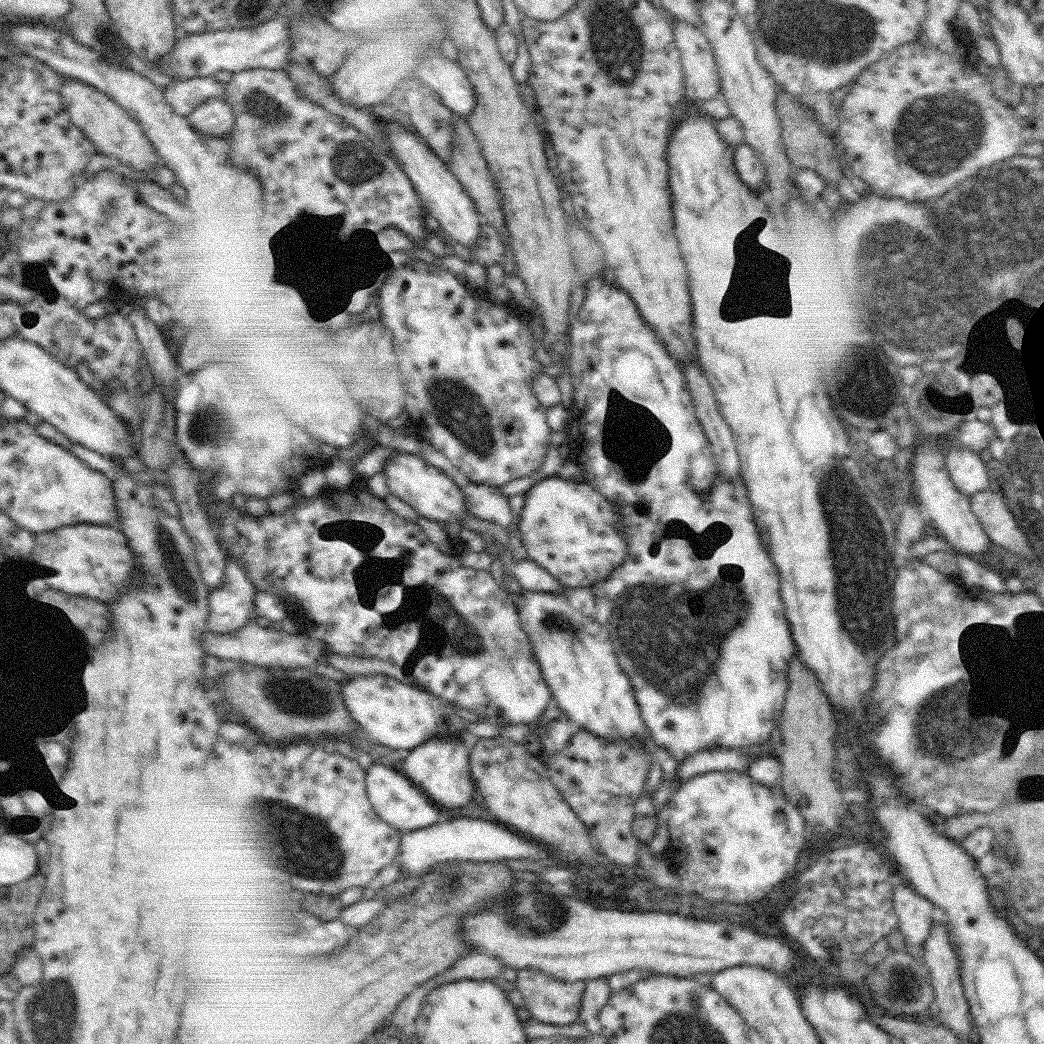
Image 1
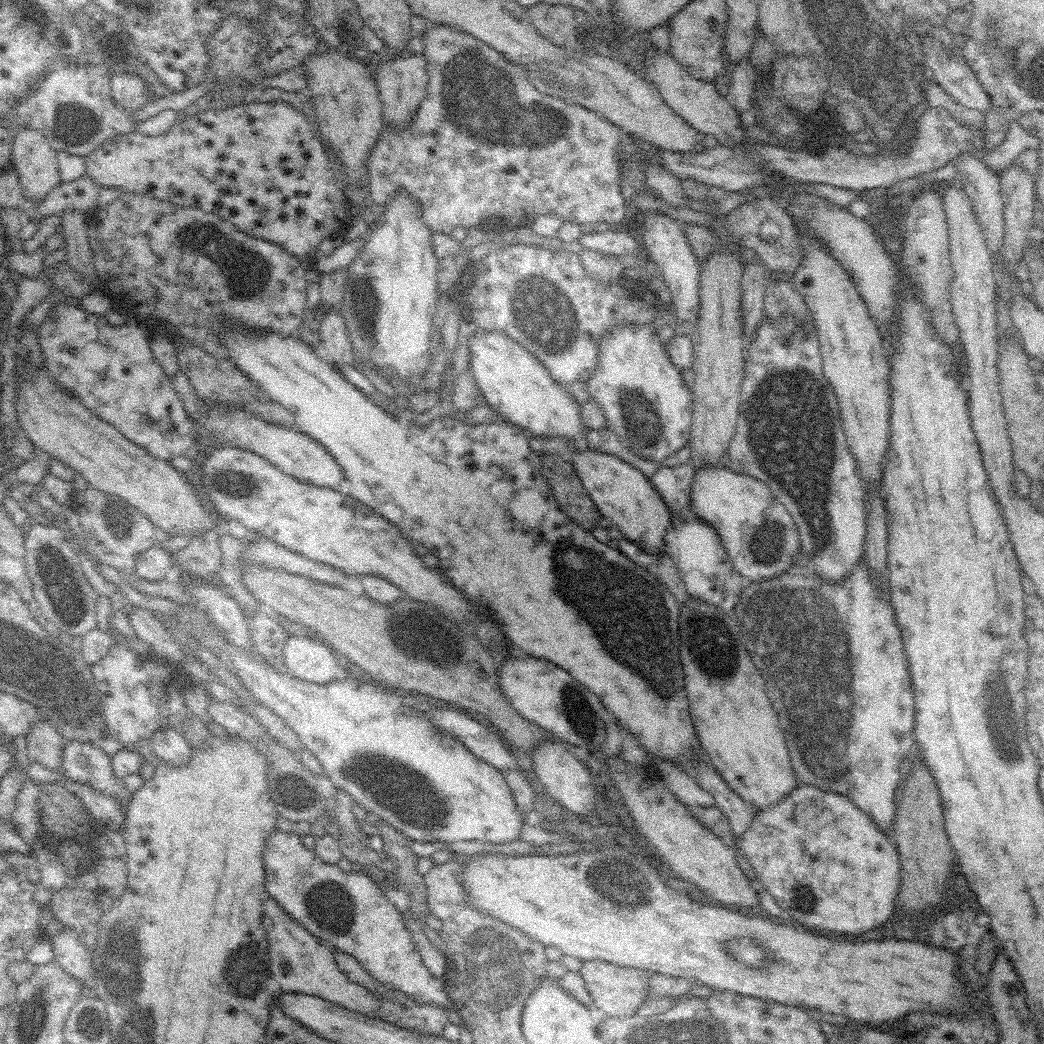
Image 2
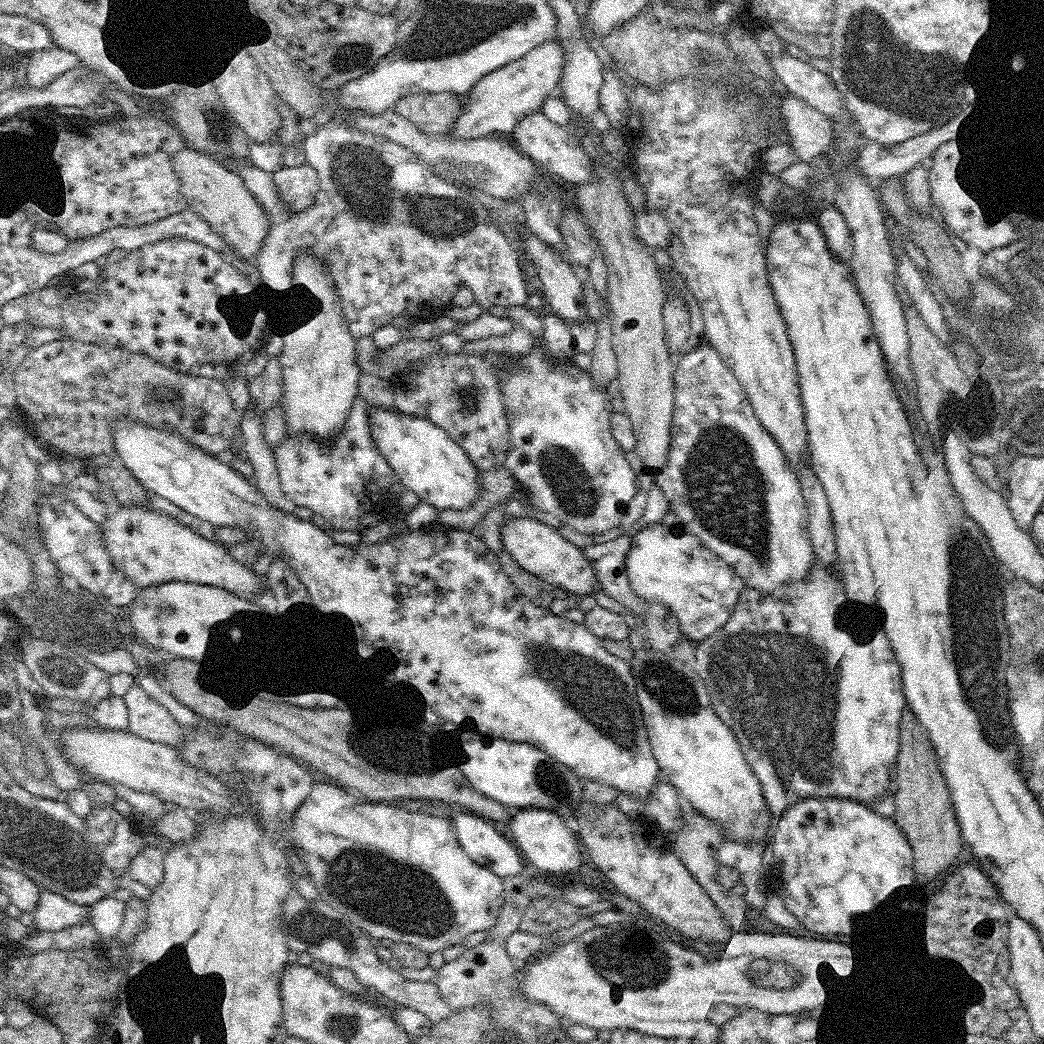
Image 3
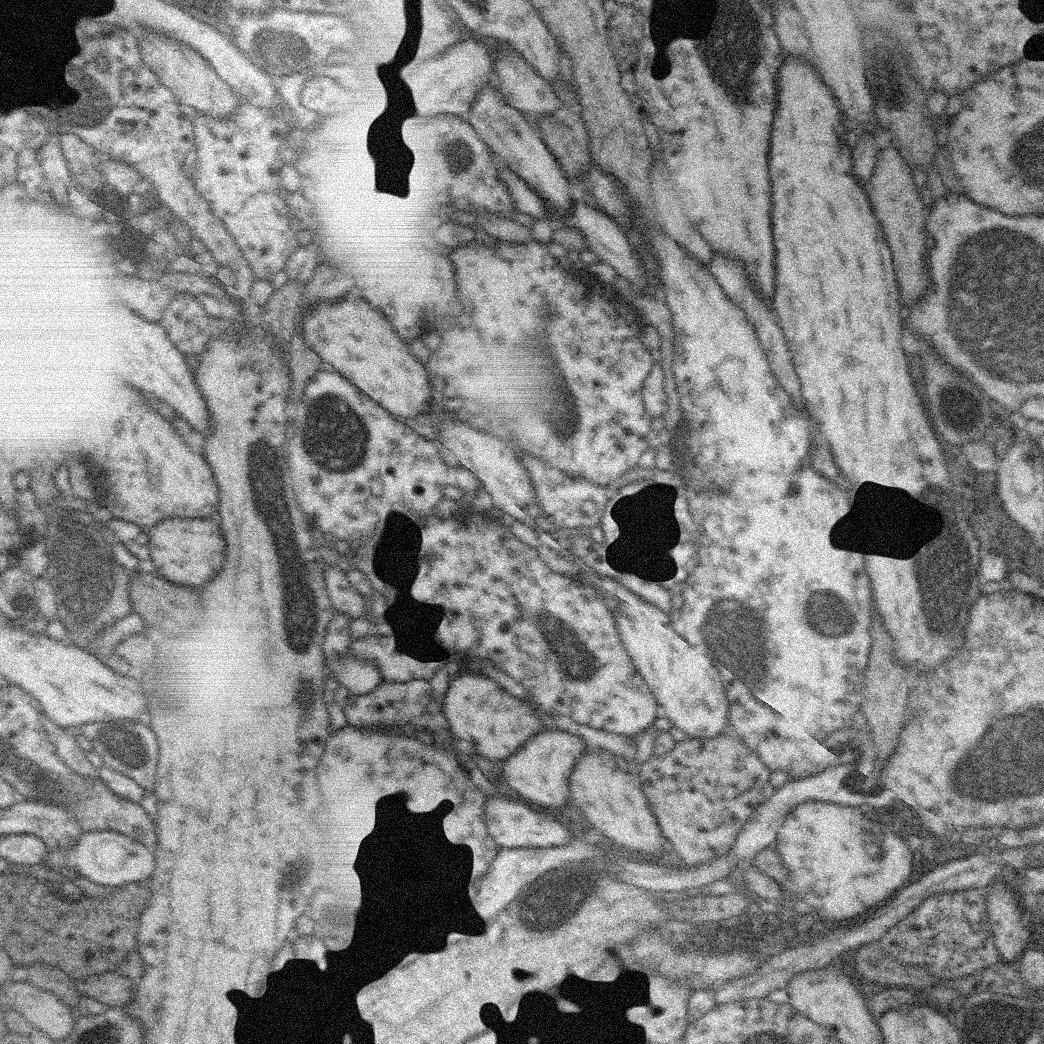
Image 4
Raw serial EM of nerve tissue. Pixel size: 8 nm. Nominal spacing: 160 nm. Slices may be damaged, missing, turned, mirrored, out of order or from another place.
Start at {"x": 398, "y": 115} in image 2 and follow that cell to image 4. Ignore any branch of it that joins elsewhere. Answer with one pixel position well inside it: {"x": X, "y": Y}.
{"x": 325, "y": 94}

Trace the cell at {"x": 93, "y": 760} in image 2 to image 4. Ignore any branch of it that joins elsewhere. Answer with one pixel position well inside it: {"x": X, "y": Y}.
{"x": 18, "y": 849}

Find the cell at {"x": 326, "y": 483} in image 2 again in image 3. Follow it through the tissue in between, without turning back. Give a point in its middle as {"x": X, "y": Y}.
{"x": 148, "y": 548}

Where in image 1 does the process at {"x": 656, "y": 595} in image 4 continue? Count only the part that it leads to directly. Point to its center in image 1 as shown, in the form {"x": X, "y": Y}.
{"x": 532, "y": 577}

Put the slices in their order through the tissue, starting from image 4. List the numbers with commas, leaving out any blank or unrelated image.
4, 1, 3, 2

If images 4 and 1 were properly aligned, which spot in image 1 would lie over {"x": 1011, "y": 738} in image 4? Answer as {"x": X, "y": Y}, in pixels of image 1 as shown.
{"x": 933, "y": 715}

